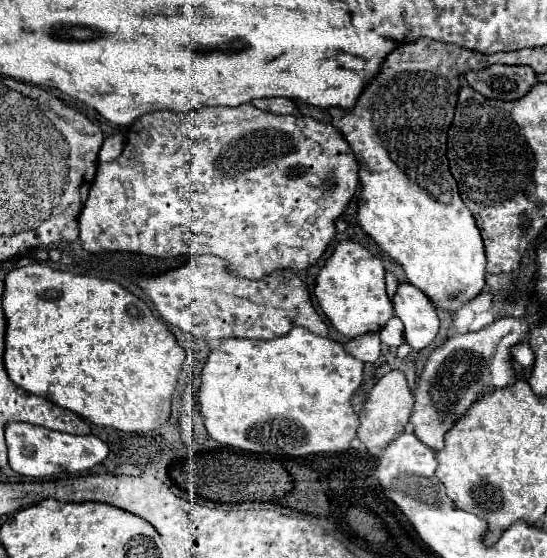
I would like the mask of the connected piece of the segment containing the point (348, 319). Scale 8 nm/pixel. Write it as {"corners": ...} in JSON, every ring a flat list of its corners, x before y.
{"corners":[[352,240,336,244,332,256,318,274,314,294,332,326,346,338,378,332,394,312,386,294,386,270,382,260]]}

